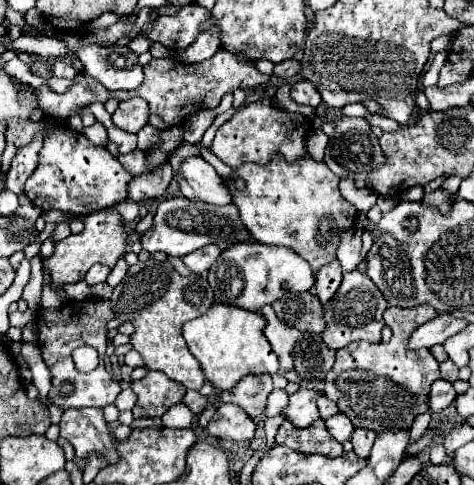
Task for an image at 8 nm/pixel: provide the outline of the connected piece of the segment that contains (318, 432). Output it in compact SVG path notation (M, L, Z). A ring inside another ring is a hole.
M318 418L308 428L294 428L290 420L284 420L282 426L278 428L276 444L288 446L304 454L322 454L328 458L338 458L344 454L342 444L328 434L322 418Z

